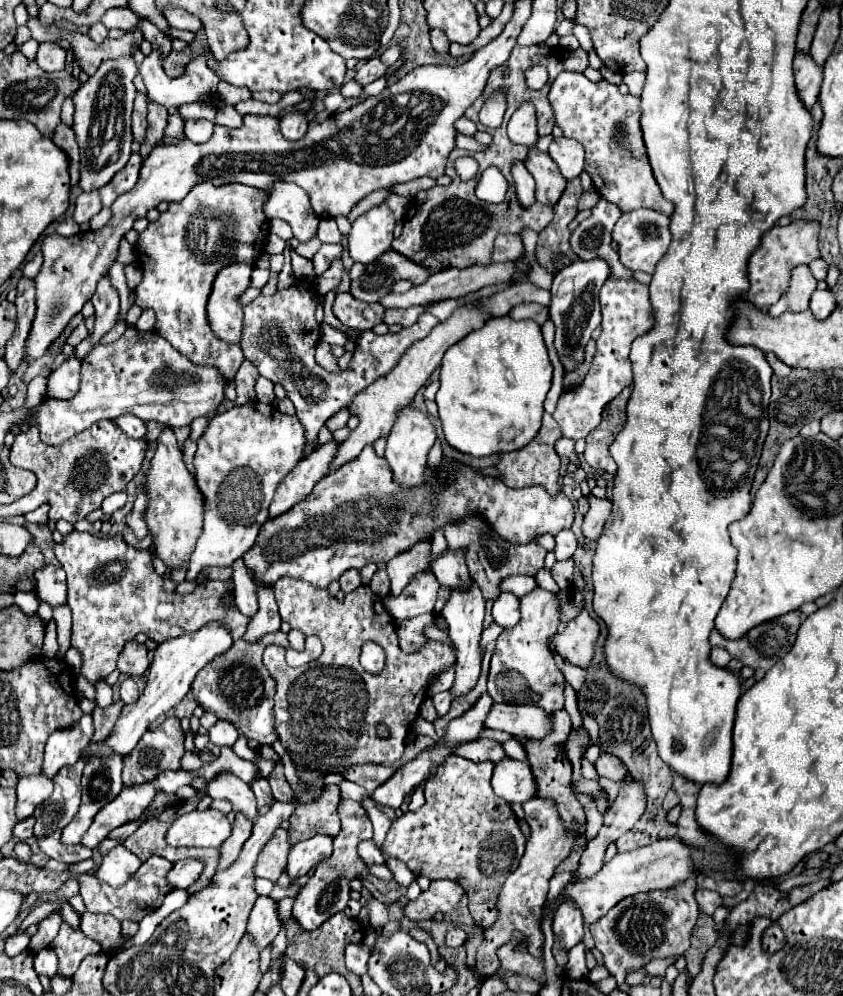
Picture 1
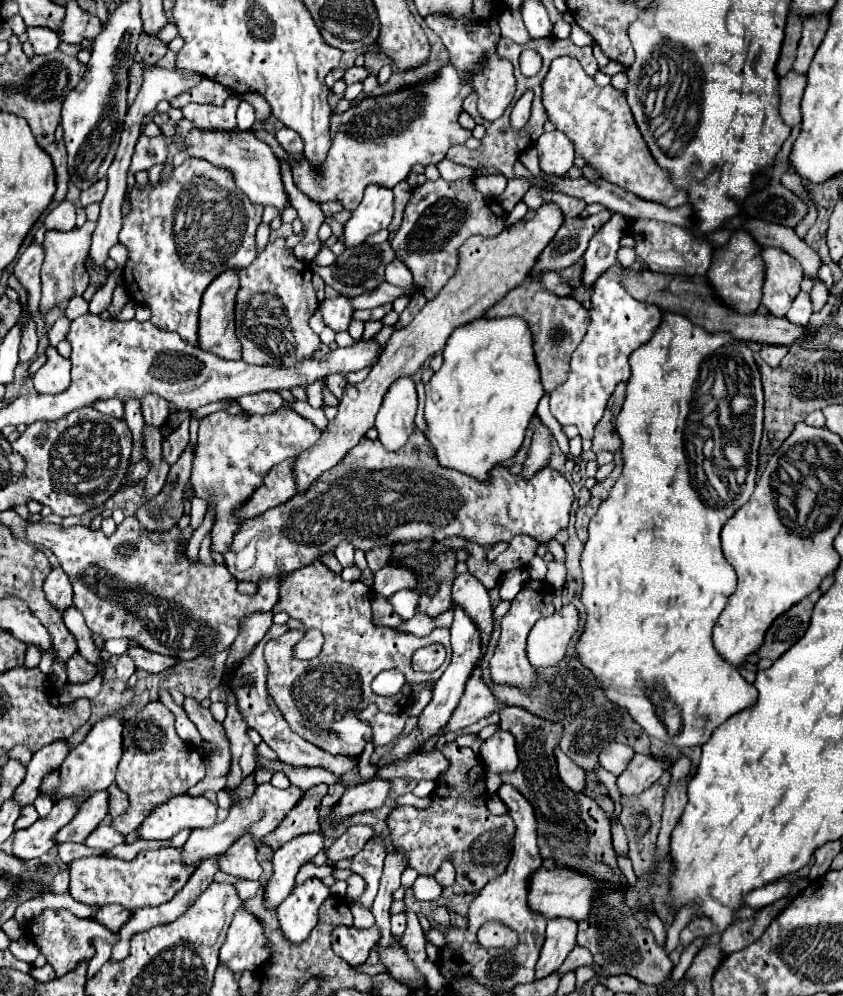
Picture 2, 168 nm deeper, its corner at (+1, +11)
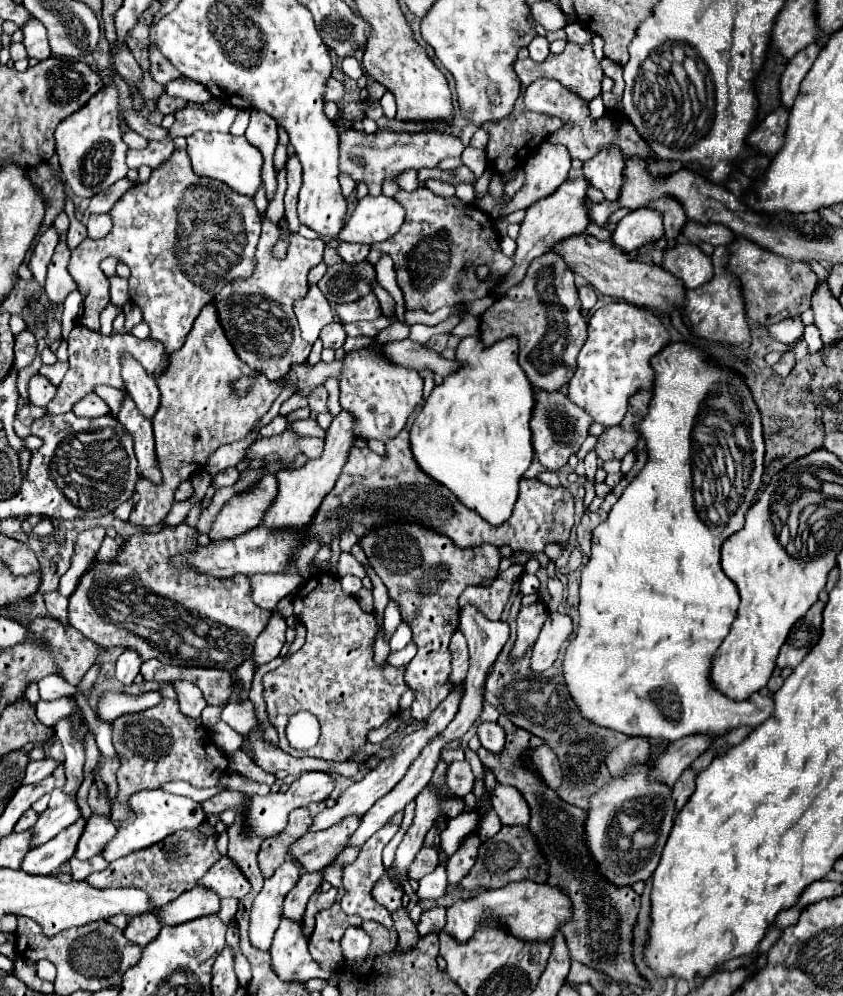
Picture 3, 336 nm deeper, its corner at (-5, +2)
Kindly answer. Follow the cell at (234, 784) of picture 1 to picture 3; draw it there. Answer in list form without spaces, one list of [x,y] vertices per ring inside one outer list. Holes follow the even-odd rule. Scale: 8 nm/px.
[[[174,680],[172,686],[176,690],[176,696],[178,696],[178,704],[180,704],[182,714],[192,716],[192,718],[200,718],[200,712],[206,706],[206,700],[204,700],[200,688],[196,684],[188,682],[188,680],[184,680],[184,682]]]

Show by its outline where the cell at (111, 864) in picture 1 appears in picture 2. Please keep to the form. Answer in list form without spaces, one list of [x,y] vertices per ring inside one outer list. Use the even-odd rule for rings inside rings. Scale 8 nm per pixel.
[[[98,825],[90,837],[84,841],[88,847],[96,847],[96,849],[102,849],[102,851],[110,851],[112,847],[124,843],[124,835],[120,835],[114,827],[110,825]]]

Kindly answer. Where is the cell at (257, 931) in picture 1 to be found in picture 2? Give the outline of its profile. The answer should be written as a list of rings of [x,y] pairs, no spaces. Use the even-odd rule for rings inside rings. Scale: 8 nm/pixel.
[[[244,907],[238,909],[228,929],[226,943],[220,949],[220,963],[226,963],[232,971],[254,971],[268,955],[272,955],[272,951],[264,935],[264,923],[248,915]]]

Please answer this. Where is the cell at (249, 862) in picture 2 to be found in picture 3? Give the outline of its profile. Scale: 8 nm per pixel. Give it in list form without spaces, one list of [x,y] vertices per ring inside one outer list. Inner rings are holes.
[[[222,856],[208,874],[198,880],[198,886],[212,890],[220,898],[244,898],[250,892],[250,884],[246,876],[234,866],[234,862],[228,856]]]

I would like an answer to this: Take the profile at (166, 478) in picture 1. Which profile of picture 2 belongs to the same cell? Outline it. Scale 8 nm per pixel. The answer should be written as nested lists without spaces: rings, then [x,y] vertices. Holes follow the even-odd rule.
[[[148,393],[142,399],[142,415],[144,415],[144,421],[148,427],[164,429],[168,415],[170,415],[170,405],[164,399],[160,399],[158,395]]]

